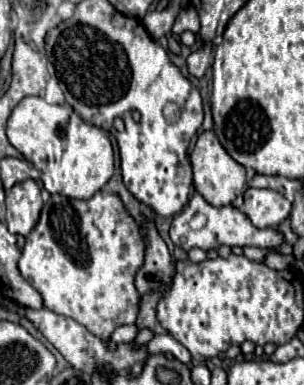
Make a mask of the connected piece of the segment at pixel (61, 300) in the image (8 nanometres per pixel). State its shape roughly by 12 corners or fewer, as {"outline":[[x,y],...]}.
{"outline":[[52,195],[18,269],[96,337],[138,317],[140,227]]}

